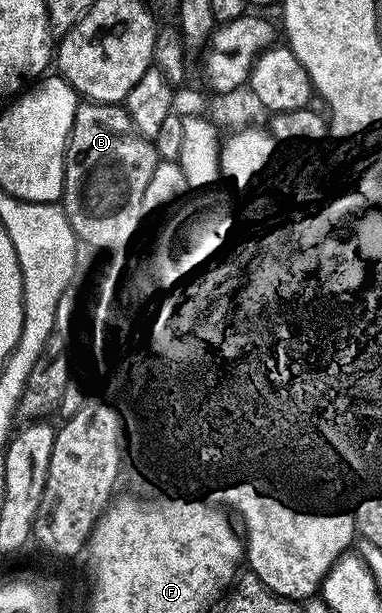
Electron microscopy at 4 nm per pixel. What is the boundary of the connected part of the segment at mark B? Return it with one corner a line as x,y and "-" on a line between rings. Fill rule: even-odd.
83,103
78,106
76,117
73,119
72,129
69,133
69,143
65,147
64,163
64,189
62,191
61,208
65,216
69,219
69,224
74,233
77,234
78,240
89,247
94,247
97,251
113,251
109,253
121,253
126,250
125,247
137,235
137,230
141,227
141,219
146,218
143,209
143,193
147,190
147,185
151,182
151,173
155,173
155,165
159,162
157,151
150,140
143,139
137,132
134,132
129,115
125,109
118,104
100,104
100,103

